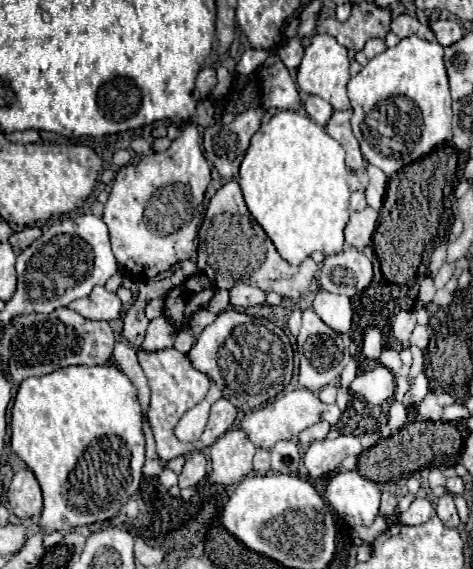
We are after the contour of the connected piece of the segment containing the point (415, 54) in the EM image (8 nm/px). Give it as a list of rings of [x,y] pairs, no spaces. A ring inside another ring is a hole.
[[[416,35],[402,39],[396,47],[386,49],[362,67],[362,71],[348,81],[348,97],[352,103],[352,131],[360,143],[364,159],[382,169],[386,177],[392,177],[404,165],[428,155],[434,147],[452,139],[452,99],[448,91],[448,77],[444,71],[444,47],[440,43],[428,43]],[[408,99],[414,105],[402,105]]]

